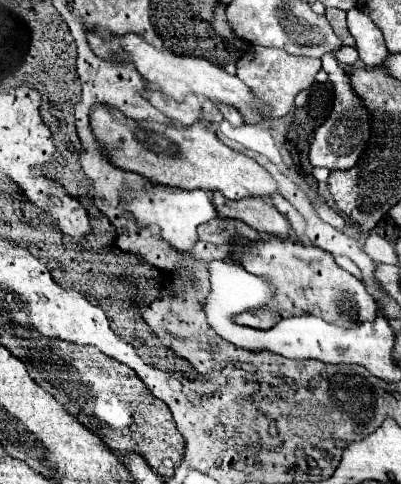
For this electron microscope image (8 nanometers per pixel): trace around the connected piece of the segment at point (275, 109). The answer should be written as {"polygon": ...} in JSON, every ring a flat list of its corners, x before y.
{"polygon":[[252,47,240,57,236,67,238,67,236,75,250,87,250,91,254,91,254,95,258,95,262,103,270,103,270,119,278,119,292,111,296,93,314,83,314,77,320,71,320,59,293,57,275,48]]}

